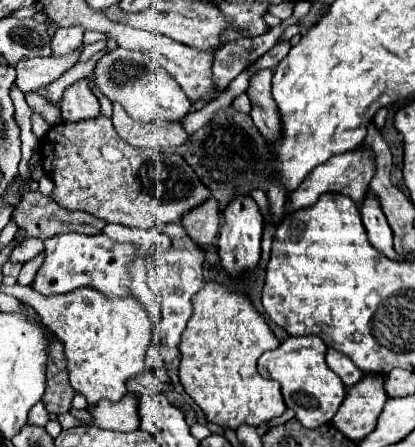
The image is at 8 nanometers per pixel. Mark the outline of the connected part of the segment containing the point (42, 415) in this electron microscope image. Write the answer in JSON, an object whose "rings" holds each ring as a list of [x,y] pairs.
{"rings":[[[37,402],[31,410],[29,410],[29,418],[27,424],[31,426],[45,426],[49,422],[49,412],[45,410],[45,406],[41,402]]]}

